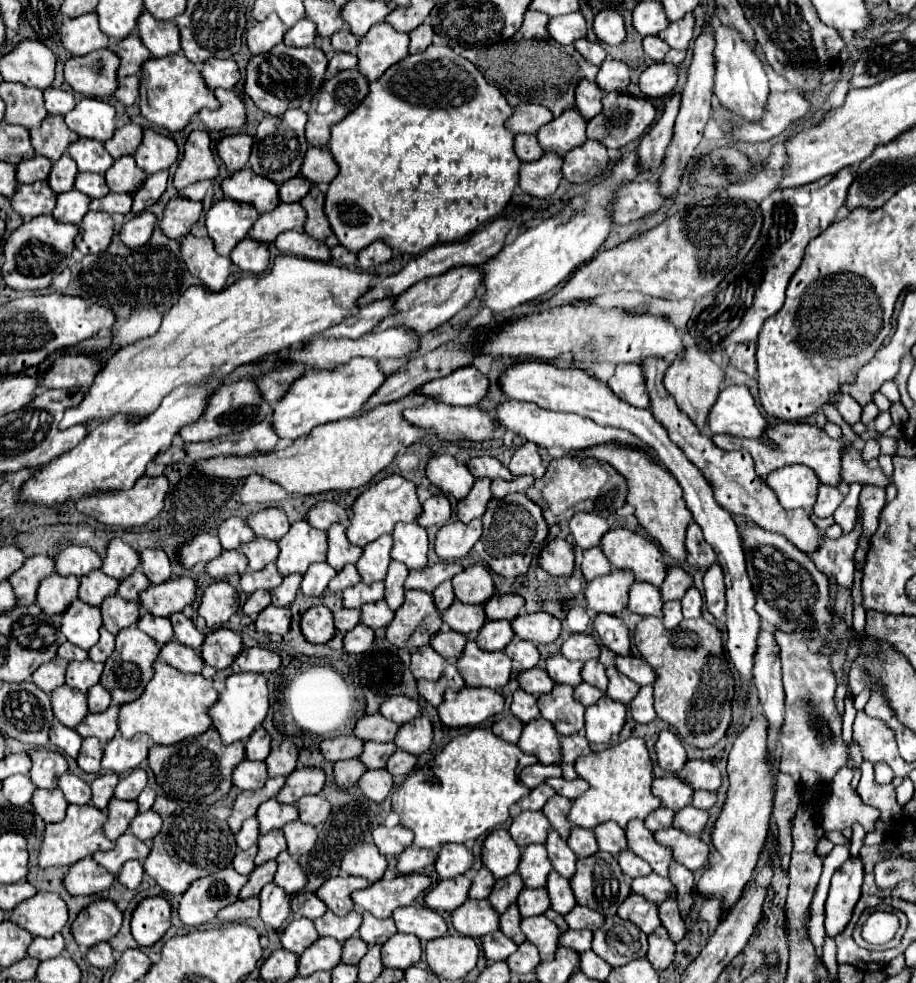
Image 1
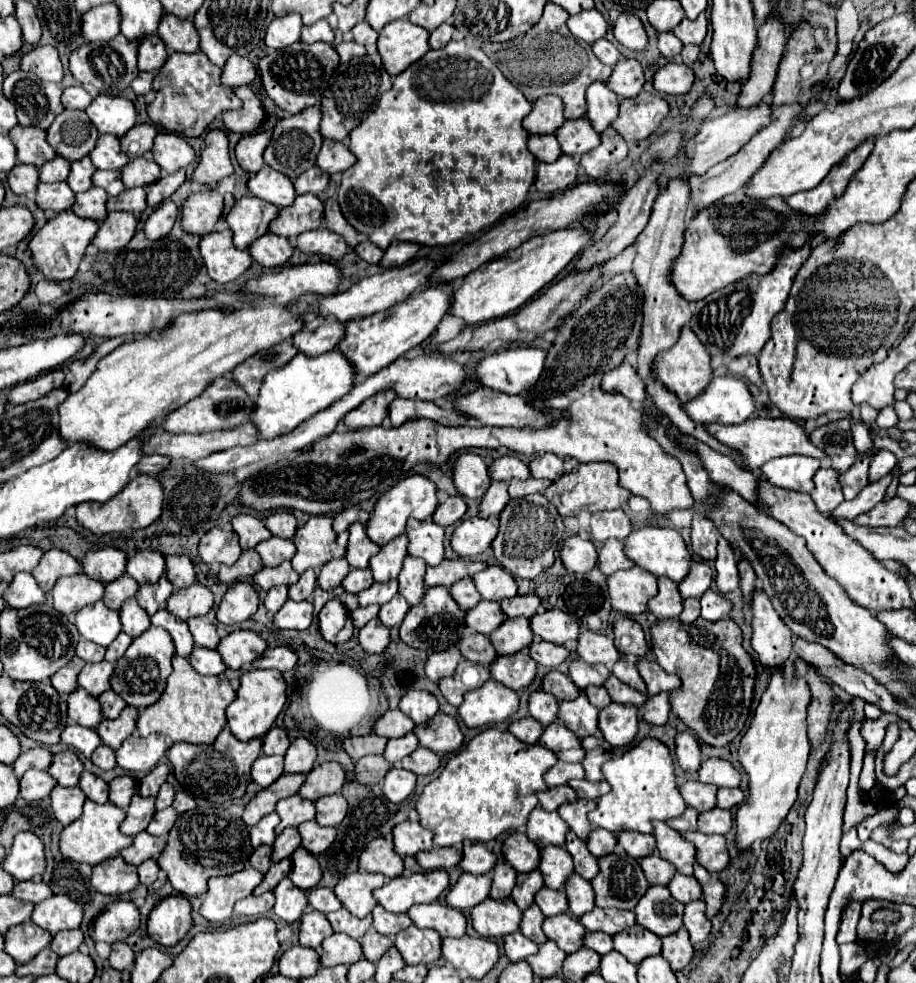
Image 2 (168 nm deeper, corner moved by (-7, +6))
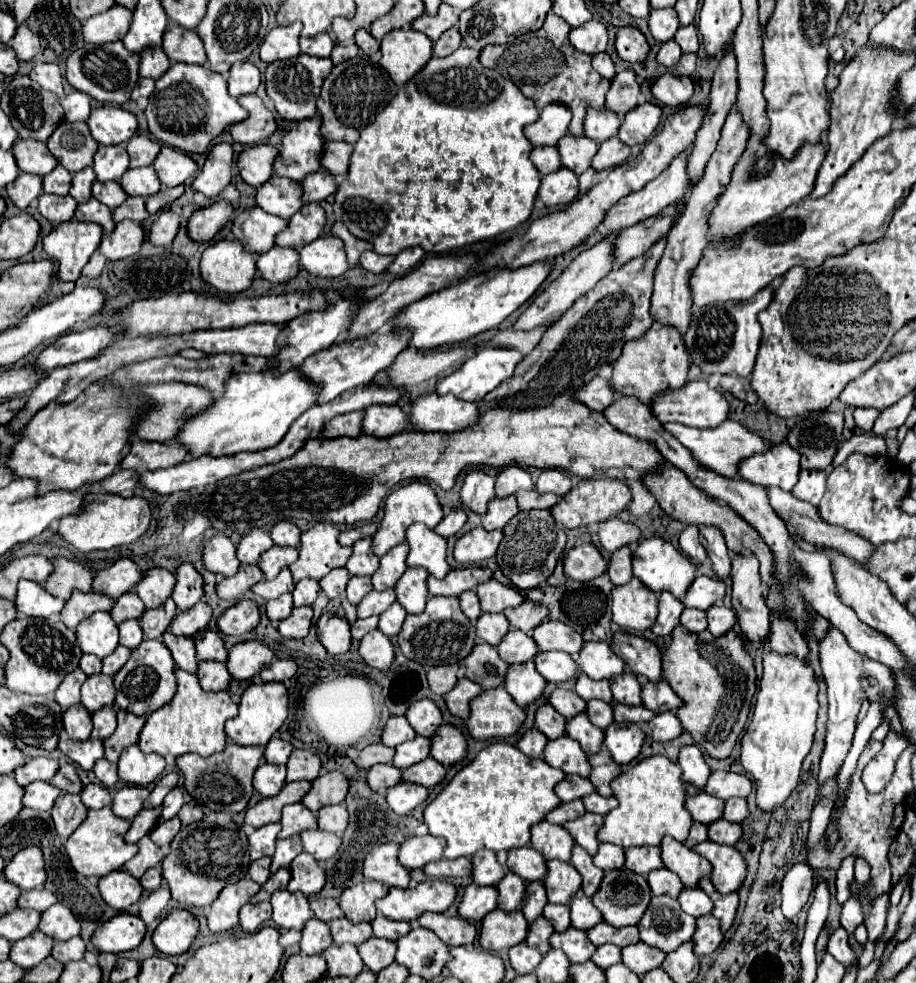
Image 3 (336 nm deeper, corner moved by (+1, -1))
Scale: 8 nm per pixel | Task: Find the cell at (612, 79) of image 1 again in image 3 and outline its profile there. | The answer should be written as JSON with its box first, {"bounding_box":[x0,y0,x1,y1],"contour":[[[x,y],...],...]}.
{"bounding_box":[606,69,640,113],"contour":[[[630,69],[620,71],[612,79],[610,89],[606,93],[606,107],[616,113],[628,113],[638,105],[638,93],[640,85],[636,81],[636,73]]]}

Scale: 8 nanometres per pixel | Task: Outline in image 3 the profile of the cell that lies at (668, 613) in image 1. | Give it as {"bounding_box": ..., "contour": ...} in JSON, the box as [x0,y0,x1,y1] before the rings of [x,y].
{"bounding_box":[680,609,706,631],"contour":[[[684,609],[680,615],[680,625],[688,631],[704,631],[706,629],[706,613],[700,609]]]}

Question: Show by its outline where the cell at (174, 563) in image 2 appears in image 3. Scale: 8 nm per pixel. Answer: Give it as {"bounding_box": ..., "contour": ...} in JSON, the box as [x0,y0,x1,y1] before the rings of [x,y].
{"bounding_box":[172,563,204,611],"contour":[[[182,563],[176,569],[176,585],[172,591],[172,599],[174,599],[176,607],[180,611],[186,611],[192,605],[196,605],[202,599],[202,595],[204,595],[204,591],[202,591],[200,573],[196,573],[192,563]]]}

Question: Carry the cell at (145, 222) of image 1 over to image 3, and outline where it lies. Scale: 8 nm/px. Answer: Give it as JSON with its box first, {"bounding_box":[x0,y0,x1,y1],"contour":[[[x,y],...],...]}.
{"bounding_box":[148,209,180,245],"contour":[[[164,209],[158,215],[158,219],[152,223],[150,233],[148,233],[148,241],[152,245],[168,245],[168,243],[172,243],[172,239],[176,237],[178,225],[180,225],[180,215],[170,211],[170,209]]]}

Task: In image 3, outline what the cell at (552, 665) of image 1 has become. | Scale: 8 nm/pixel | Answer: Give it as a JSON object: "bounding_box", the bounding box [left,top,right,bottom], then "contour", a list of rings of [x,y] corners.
{"bounding_box":[574,675,612,701],"contour":[[[578,675],[576,679],[576,685],[574,685],[574,691],[584,699],[584,701],[590,701],[590,699],[602,699],[602,701],[610,701],[612,699],[612,693],[610,693],[610,687],[608,687],[608,681],[594,681],[590,679],[588,675]]]}

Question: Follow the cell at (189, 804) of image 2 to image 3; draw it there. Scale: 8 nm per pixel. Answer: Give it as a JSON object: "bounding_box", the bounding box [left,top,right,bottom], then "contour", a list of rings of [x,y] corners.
{"bounding_box":[178,801,204,825],"contour":[[[190,801],[190,803],[184,803],[182,805],[182,811],[178,813],[178,819],[182,821],[182,825],[190,825],[190,823],[202,819],[202,815],[204,815],[202,809],[194,801]]]}

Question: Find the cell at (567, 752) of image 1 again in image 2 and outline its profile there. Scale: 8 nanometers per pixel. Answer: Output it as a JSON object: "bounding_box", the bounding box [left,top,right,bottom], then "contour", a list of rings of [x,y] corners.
{"bounding_box":[582,734,614,782],"contour":[[[594,734],[594,736],[584,738],[582,746],[586,750],[586,758],[582,762],[582,766],[586,770],[586,780],[590,780],[590,782],[604,780],[602,764],[614,756],[614,748],[602,738],[602,734]]]}

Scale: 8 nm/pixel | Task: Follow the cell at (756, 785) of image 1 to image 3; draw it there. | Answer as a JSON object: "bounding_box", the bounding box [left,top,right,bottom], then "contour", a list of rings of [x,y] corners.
{"bounding_box":[740,655,818,813],"contour":[[[764,655],[764,675],[752,721],[740,743],[740,763],[754,777],[756,805],[770,813],[784,805],[800,779],[800,767],[812,747],[818,713],[818,683],[808,663],[794,655]]]}

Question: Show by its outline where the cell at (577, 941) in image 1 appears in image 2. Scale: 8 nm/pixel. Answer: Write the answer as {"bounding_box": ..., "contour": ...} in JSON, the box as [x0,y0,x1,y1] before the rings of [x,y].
{"bounding_box":[586,934,614,956],"contour":[[[586,934],[586,946],[596,950],[602,956],[608,954],[610,950],[614,950],[612,936],[608,936],[608,934]]]}

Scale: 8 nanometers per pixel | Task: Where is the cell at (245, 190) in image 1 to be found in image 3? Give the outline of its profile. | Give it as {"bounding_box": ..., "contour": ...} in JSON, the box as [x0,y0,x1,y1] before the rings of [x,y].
{"bounding_box":[256,175,304,219],"contour":[[[272,175],[264,185],[256,189],[256,205],[270,215],[290,219],[304,203],[300,199],[302,189],[298,181],[288,181]]]}

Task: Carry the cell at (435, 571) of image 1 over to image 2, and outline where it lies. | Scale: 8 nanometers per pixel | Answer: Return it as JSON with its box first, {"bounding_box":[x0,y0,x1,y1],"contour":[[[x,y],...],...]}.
{"bounding_box":[426,560,486,588],"contour":[[[444,560],[440,566],[426,570],[426,586],[446,586],[450,588],[454,582],[462,578],[472,578],[480,570],[484,570],[486,562],[472,562],[472,560]]]}

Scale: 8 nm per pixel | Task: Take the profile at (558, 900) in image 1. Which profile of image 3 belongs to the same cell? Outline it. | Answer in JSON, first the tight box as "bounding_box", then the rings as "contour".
{"bounding_box":[570,891,602,929],"contour":[[[576,891],[570,901],[570,919],[576,929],[590,929],[602,921],[602,915],[582,891]]]}

